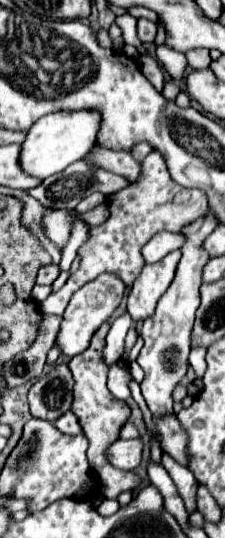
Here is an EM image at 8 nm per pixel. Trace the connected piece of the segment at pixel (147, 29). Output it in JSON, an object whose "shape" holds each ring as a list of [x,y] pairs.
{"shape":[[[137,20],[137,36],[141,42],[155,42],[155,36],[157,36],[157,24],[151,22],[151,20]]]}

